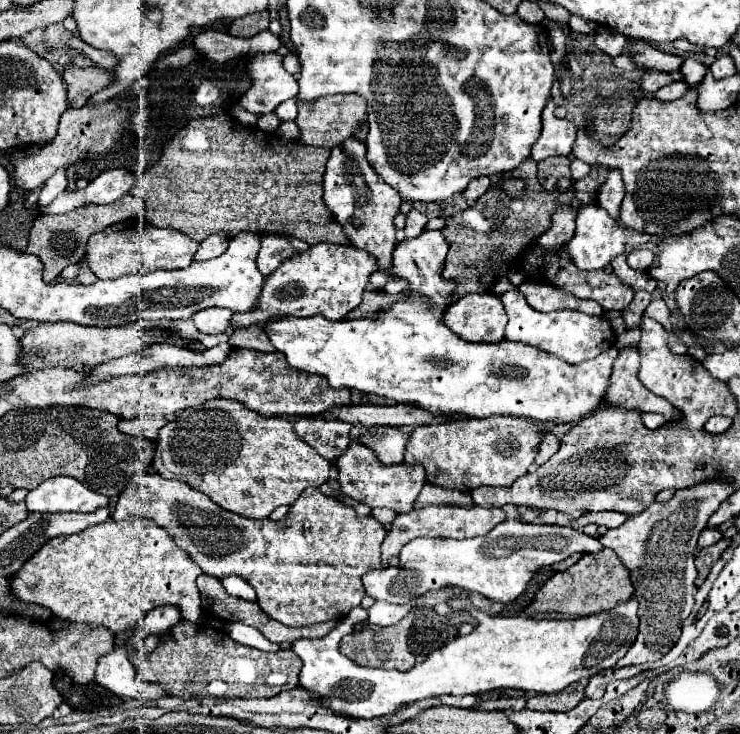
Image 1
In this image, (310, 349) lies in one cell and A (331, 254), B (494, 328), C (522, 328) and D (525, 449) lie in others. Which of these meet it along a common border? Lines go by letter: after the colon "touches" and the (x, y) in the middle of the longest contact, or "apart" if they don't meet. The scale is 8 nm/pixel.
A: touches (304, 316)
B: touches (459, 335)
C: touches (557, 356)
D: touches (503, 415)

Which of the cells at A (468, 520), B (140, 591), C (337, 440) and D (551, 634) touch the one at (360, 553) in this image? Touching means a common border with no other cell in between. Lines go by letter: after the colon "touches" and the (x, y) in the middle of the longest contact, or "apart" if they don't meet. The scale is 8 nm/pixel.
A: touches (380, 549)
B: touches (166, 532)
C: apart
D: touches (349, 612)

